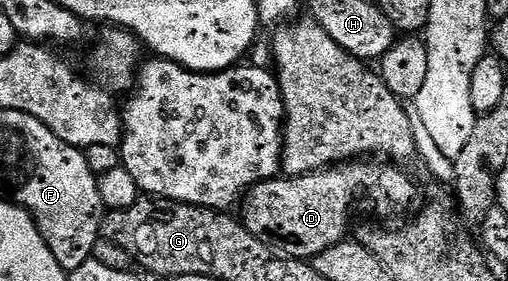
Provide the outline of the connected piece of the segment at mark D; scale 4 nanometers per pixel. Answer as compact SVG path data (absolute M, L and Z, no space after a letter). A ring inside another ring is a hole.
M354 160L331 166L328 170L316 170L310 174L269 178L266 182L252 186L246 193L239 206L240 221L245 223L247 232L263 240L263 244L287 252L287 256L311 260L319 252L342 242L348 235L345 233L349 230L349 217L353 214L353 205L356 204L361 190L373 201L374 208L381 214L412 204L413 182L397 166L400 165L390 164L385 160Z

